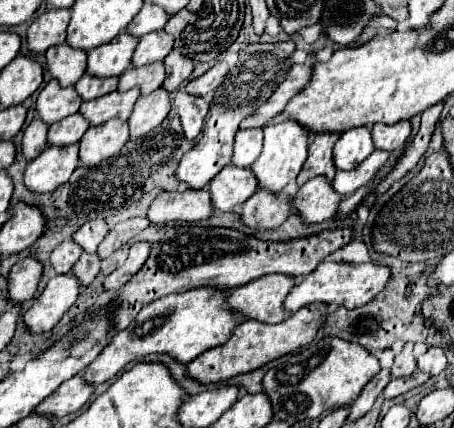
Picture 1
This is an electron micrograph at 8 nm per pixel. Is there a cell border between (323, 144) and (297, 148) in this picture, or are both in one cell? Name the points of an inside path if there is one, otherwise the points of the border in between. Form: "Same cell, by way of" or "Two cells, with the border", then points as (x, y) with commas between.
Two cells, with the border (296, 180), (296, 178), (299, 176), (300, 170), (303, 168), (304, 162), (307, 161), (308, 146), (310, 145), (313, 135)

